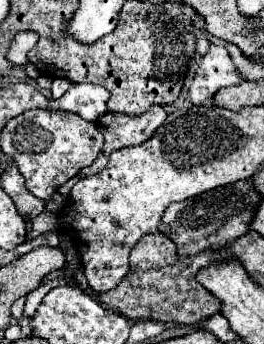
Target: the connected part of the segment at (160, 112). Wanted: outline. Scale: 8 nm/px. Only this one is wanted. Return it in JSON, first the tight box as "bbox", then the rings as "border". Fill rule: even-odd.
{"bbox":[79,106,167,176],"border":[[[153,106],[149,108],[145,114],[121,114],[121,112],[107,112],[97,120],[97,128],[101,130],[105,144],[103,144],[103,152],[97,156],[97,160],[79,172],[79,176],[89,176],[89,174],[97,174],[99,170],[103,170],[109,162],[109,154],[117,148],[125,148],[125,146],[137,146],[143,144],[167,118],[165,110],[161,106]]]}

